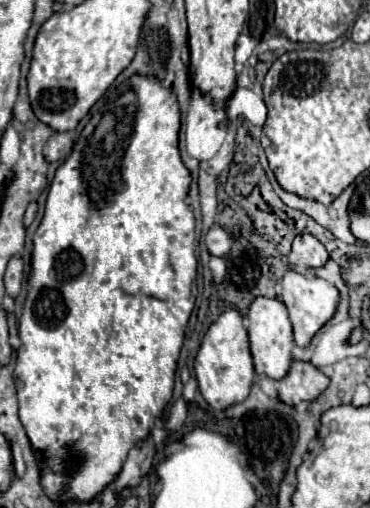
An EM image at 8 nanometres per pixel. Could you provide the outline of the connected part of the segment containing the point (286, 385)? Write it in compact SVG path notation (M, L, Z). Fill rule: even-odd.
M293 361L287 377L277 381L279 399L291 407L299 403L315 401L329 387L329 377L311 363Z

